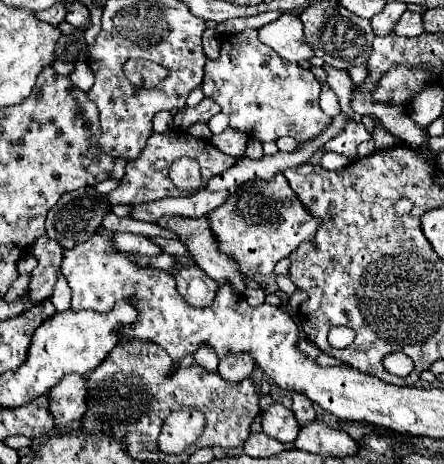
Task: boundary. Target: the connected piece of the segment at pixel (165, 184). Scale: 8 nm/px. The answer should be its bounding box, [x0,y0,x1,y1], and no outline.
[106,130,236,206]

